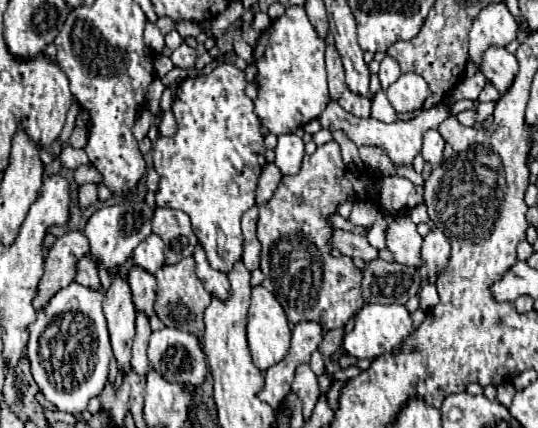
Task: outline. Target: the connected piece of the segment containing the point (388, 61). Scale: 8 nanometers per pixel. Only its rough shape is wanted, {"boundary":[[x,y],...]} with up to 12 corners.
{"boundary":[[385,55],[379,69],[381,87],[387,89],[401,75],[399,61]]}

